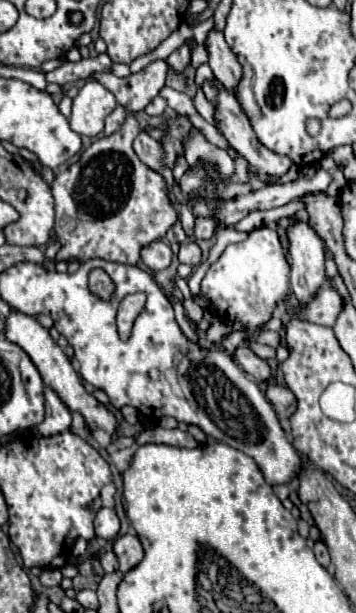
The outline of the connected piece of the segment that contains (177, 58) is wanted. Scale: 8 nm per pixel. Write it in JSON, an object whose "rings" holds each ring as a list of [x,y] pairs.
{"rings":[[[184,43],[182,47],[178,47],[166,61],[168,61],[168,65],[172,67],[172,69],[176,69],[178,73],[182,73],[184,71],[184,67],[190,63],[190,45],[188,43]]]}

